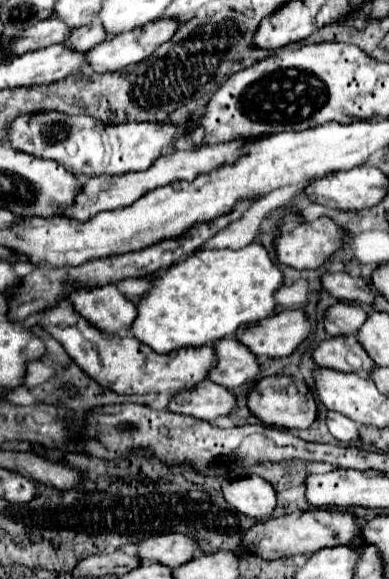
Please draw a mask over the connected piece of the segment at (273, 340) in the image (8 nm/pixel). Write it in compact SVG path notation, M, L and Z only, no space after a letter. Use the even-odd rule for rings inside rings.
M282 310L258 324L240 328L236 338L256 356L280 358L292 354L308 332L310 322L302 310Z

